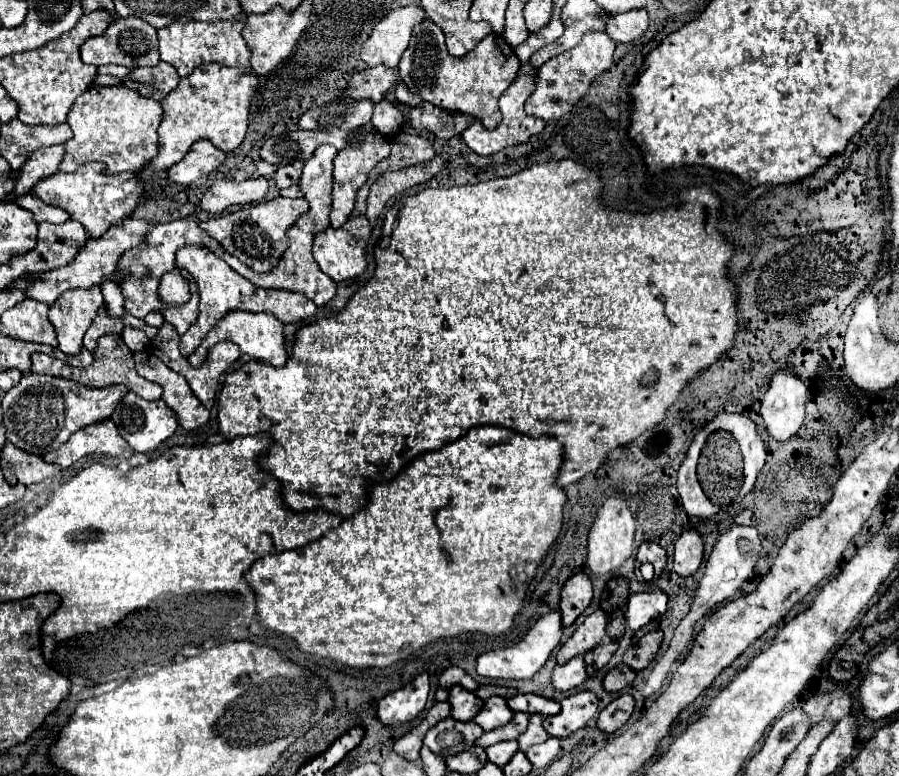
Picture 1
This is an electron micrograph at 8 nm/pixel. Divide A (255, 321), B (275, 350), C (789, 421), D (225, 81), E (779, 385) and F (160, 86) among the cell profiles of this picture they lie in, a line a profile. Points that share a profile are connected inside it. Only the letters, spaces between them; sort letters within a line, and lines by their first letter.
A B
C E
D
F

